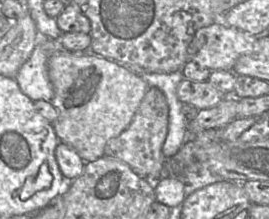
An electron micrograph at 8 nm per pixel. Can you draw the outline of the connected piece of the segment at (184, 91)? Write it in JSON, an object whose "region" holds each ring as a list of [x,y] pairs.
{"region":[[[186,78],[178,85],[177,96],[183,104],[193,105],[199,111],[214,107],[227,97],[208,81],[197,82]]]}

